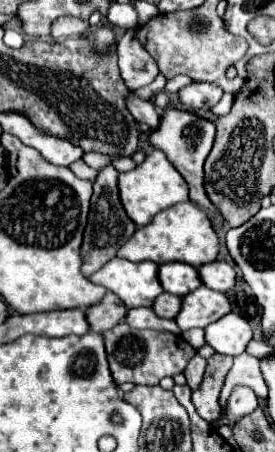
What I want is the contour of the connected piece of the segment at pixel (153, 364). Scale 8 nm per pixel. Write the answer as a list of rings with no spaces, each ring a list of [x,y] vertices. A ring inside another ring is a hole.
[[[119,322],[115,328],[109,328],[103,334],[103,338],[105,338],[109,370],[117,386],[123,382],[157,386],[161,378],[183,372],[189,358],[195,354],[195,350],[187,342],[183,346],[183,338],[177,334],[155,332],[155,330],[135,330],[123,322]]]

